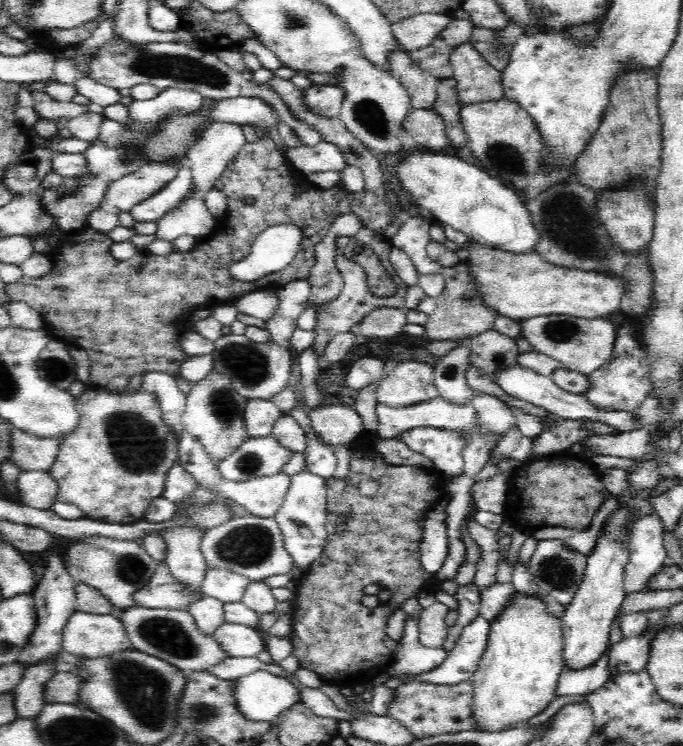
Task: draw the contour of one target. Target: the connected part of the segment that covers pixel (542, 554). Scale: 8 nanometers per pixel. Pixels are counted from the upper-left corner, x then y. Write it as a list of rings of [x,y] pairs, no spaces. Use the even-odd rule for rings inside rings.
[[[542,540],[538,542],[528,569],[538,587],[549,592],[560,604],[566,606],[578,592],[579,584],[582,584],[586,558],[582,553],[570,549],[562,540]]]

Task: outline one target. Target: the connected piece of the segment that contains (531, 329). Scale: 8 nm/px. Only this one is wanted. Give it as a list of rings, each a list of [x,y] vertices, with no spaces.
[[[550,314],[519,321],[520,334],[530,342],[534,351],[555,358],[560,366],[589,375],[612,358],[617,329],[601,318],[578,318],[572,315]]]

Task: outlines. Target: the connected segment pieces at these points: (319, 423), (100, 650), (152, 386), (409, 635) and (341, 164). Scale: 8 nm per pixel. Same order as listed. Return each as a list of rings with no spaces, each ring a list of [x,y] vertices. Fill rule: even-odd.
[[[344,404],[314,408],[309,415],[315,432],[332,448],[354,442],[364,431],[358,411]]]
[[[78,610],[64,627],[61,648],[83,658],[134,649],[118,615],[94,615]]]
[[[145,371],[141,386],[158,397],[162,417],[178,440],[182,429],[184,429],[182,416],[186,410],[187,402],[186,395],[178,389],[176,379],[177,377],[164,372]]]
[[[407,616],[404,638],[397,646],[393,660],[384,672],[391,676],[416,676],[432,670],[446,660],[448,651],[444,648],[428,648],[420,644],[418,625]]]
[[[320,142],[317,146],[287,146],[285,150],[288,163],[305,175],[312,172],[340,171],[347,165],[344,153],[336,145]]]

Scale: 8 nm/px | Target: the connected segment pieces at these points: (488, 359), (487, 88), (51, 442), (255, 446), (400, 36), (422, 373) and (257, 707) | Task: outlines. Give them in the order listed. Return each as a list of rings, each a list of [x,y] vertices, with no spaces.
[[[490,330],[466,342],[470,347],[470,367],[476,367],[495,381],[495,372],[517,364],[520,352],[516,338]]]
[[[470,41],[453,48],[450,65],[461,105],[505,96],[501,72],[493,68]]]
[[[9,426],[11,459],[22,472],[42,470],[49,472],[61,445],[60,437],[40,437]]]
[[[264,436],[264,438],[246,438],[246,440],[224,460],[218,464],[218,470],[222,477],[234,483],[245,482],[249,478],[258,478],[282,472],[282,467],[289,461],[293,452],[284,448],[274,437]]]
[[[423,13],[400,20],[392,25],[394,39],[398,41],[402,51],[408,54],[414,50],[425,48],[448,27],[453,20],[452,15]]]
[[[418,361],[398,364],[388,376],[378,382],[378,403],[401,407],[415,405],[436,398],[434,366]]]
[[[257,670],[234,681],[234,699],[246,719],[272,722],[294,704],[300,703],[300,690],[285,677]]]

